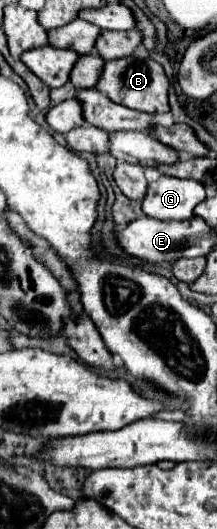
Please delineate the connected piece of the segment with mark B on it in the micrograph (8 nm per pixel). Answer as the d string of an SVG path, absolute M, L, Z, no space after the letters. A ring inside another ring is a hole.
M125 56L125 58L117 58L113 62L105 62L105 70L95 86L99 92L103 92L107 98L111 98L113 102L139 110L139 112L167 112L169 110L169 78L165 76L165 70L161 64L157 64L151 58L135 58L135 56Z

